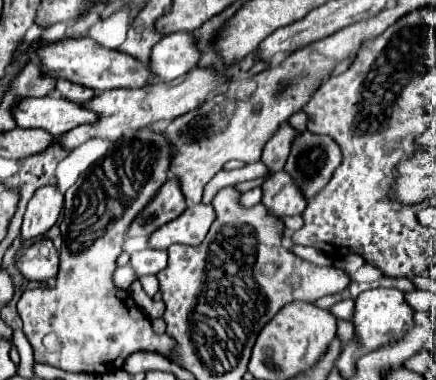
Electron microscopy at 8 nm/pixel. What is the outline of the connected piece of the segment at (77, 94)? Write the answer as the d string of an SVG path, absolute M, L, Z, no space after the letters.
M59 78L59 80L55 82L55 90L57 90L63 98L67 98L67 100L71 100L71 102L77 102L77 104L89 102L89 100L95 96L95 92L93 92L91 88L85 88L85 86L79 86L79 84L71 84L69 80L63 80L63 78Z

